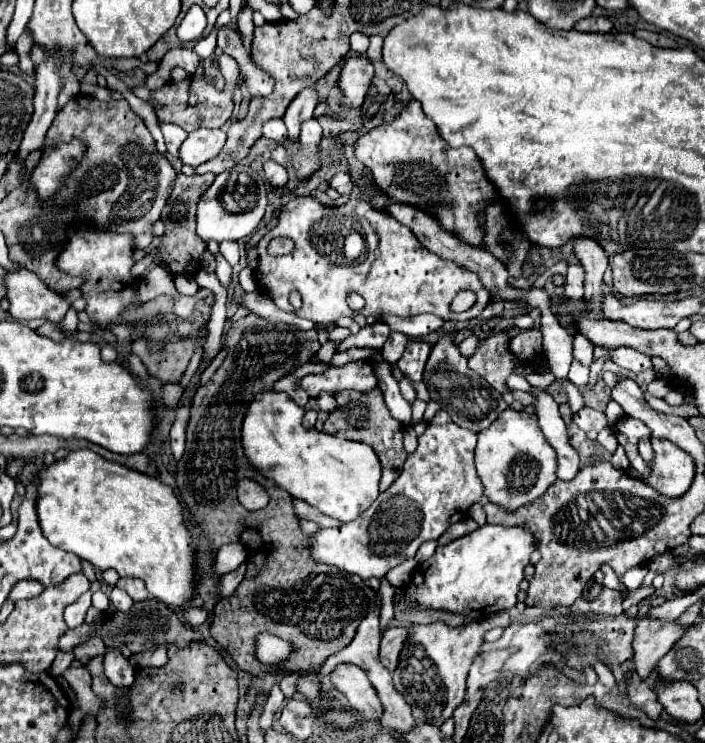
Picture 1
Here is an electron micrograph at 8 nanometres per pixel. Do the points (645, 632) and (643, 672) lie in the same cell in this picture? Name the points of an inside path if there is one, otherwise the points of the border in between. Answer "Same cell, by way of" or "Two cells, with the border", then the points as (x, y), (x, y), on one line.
Same cell, by way of (652, 644)

